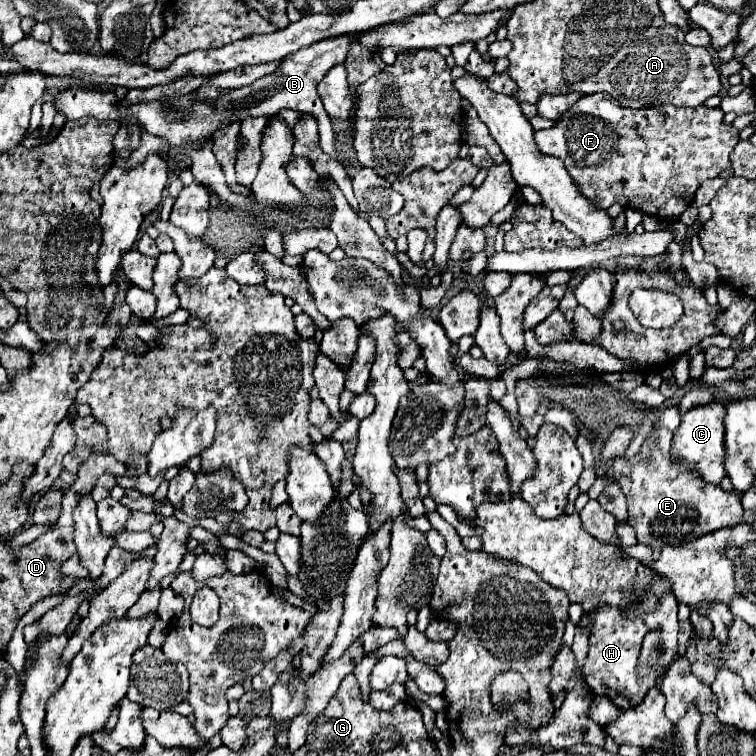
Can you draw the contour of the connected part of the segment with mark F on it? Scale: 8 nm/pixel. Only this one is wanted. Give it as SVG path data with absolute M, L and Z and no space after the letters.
M598 92L598 94L590 94L590 96L582 96L572 108L568 108L568 112L564 112L564 116L560 116L552 128L548 130L538 130L534 132L534 140L540 148L542 154L550 154L550 156L556 156L556 158L562 158L564 164L566 164L566 170L568 174L572 176L572 180L576 180L576 184L580 186L580 190L584 190L582 194L590 196L590 200L594 200L600 208L610 208L612 204L622 204L626 208L634 208L638 212L644 212L644 214L652 214L652 216L658 216L661 221L676 221L678 216L686 210L686 206L692 204L694 200L694 192L698 190L698 186L708 180L708 178L716 178L720 176L724 170L730 168L730 154L738 142L738 130L730 124L724 124L724 112L720 108L708 108L708 106L700 106L700 108L688 108L688 106L652 106L652 108L642 108L642 110L632 110L632 108L622 108L612 96L604 94L604 92Z

